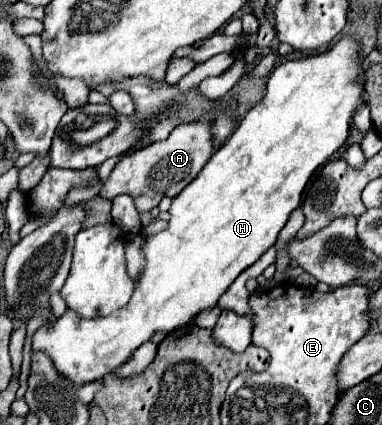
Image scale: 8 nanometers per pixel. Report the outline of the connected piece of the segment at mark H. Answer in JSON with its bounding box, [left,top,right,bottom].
[31,37,365,385]

